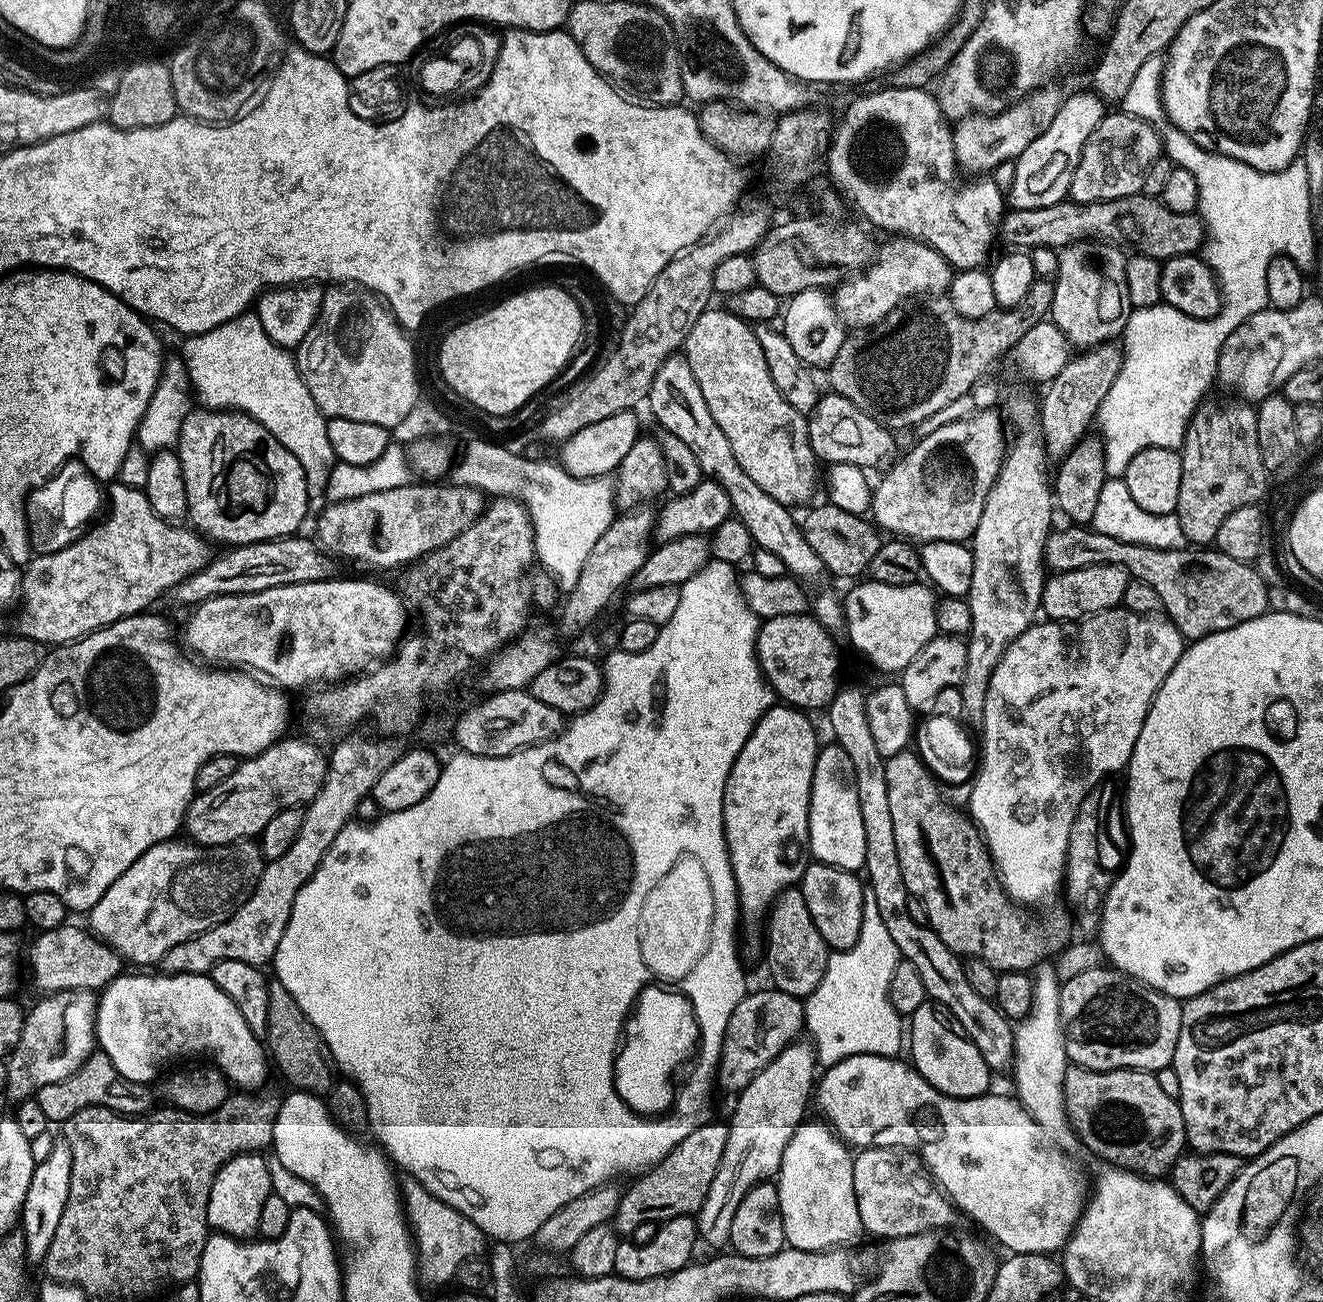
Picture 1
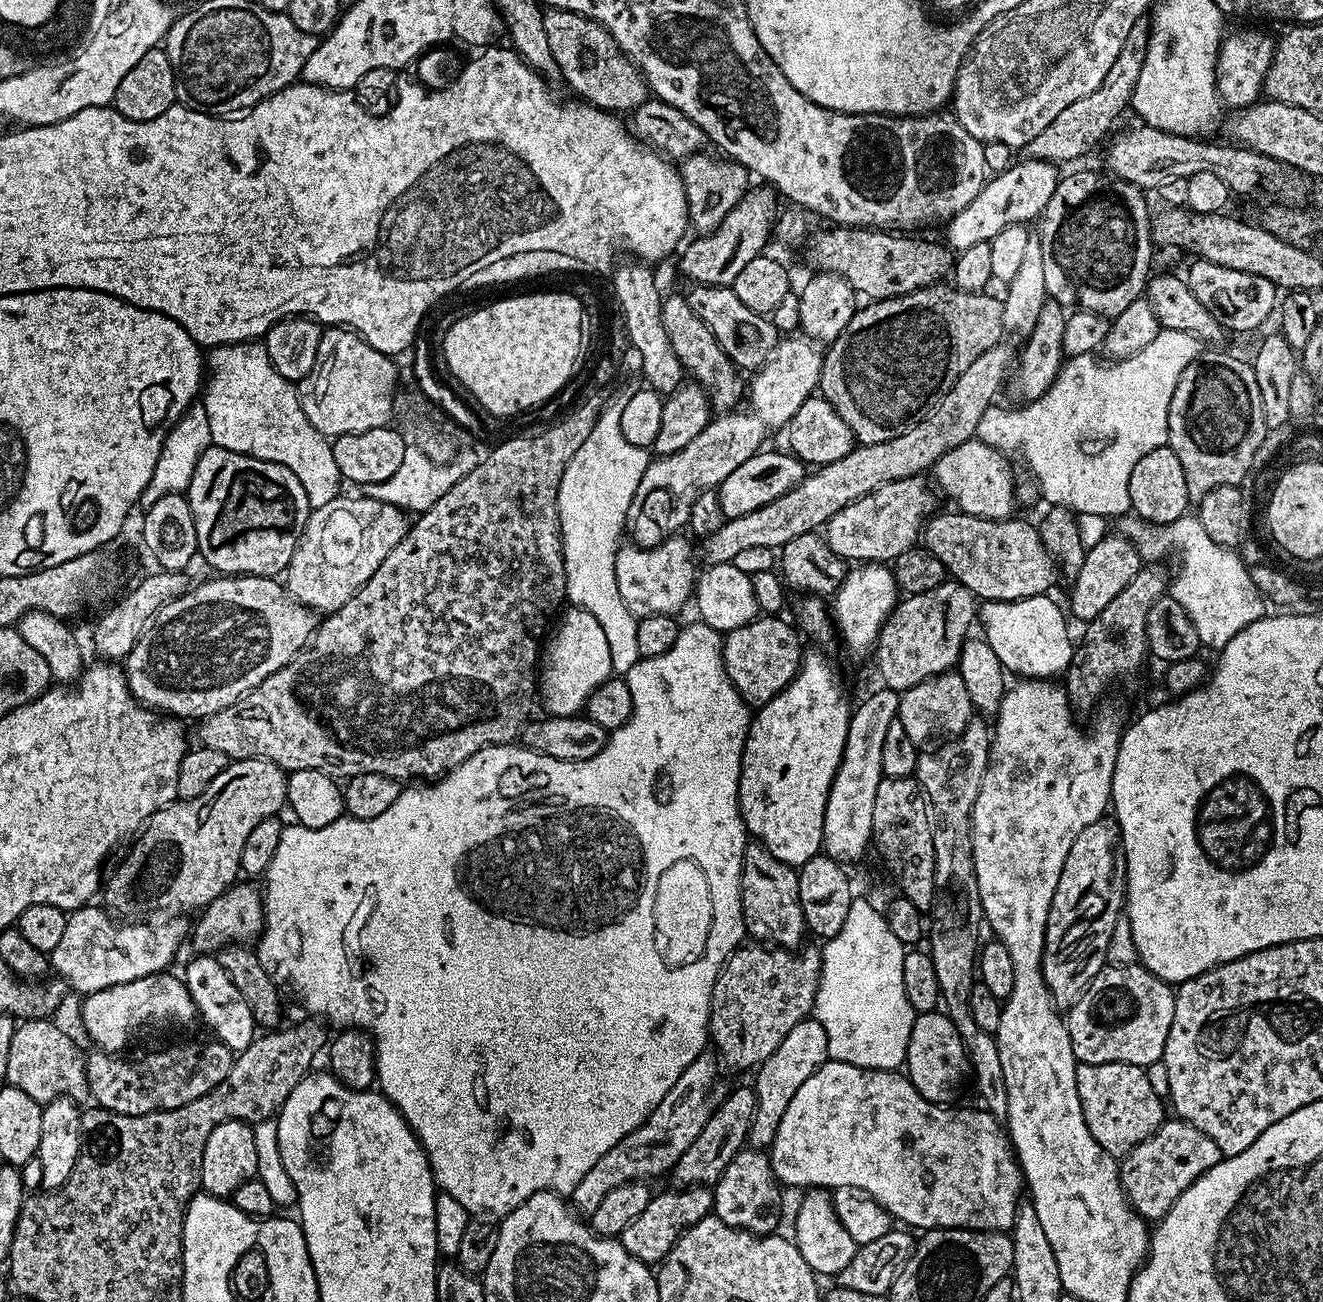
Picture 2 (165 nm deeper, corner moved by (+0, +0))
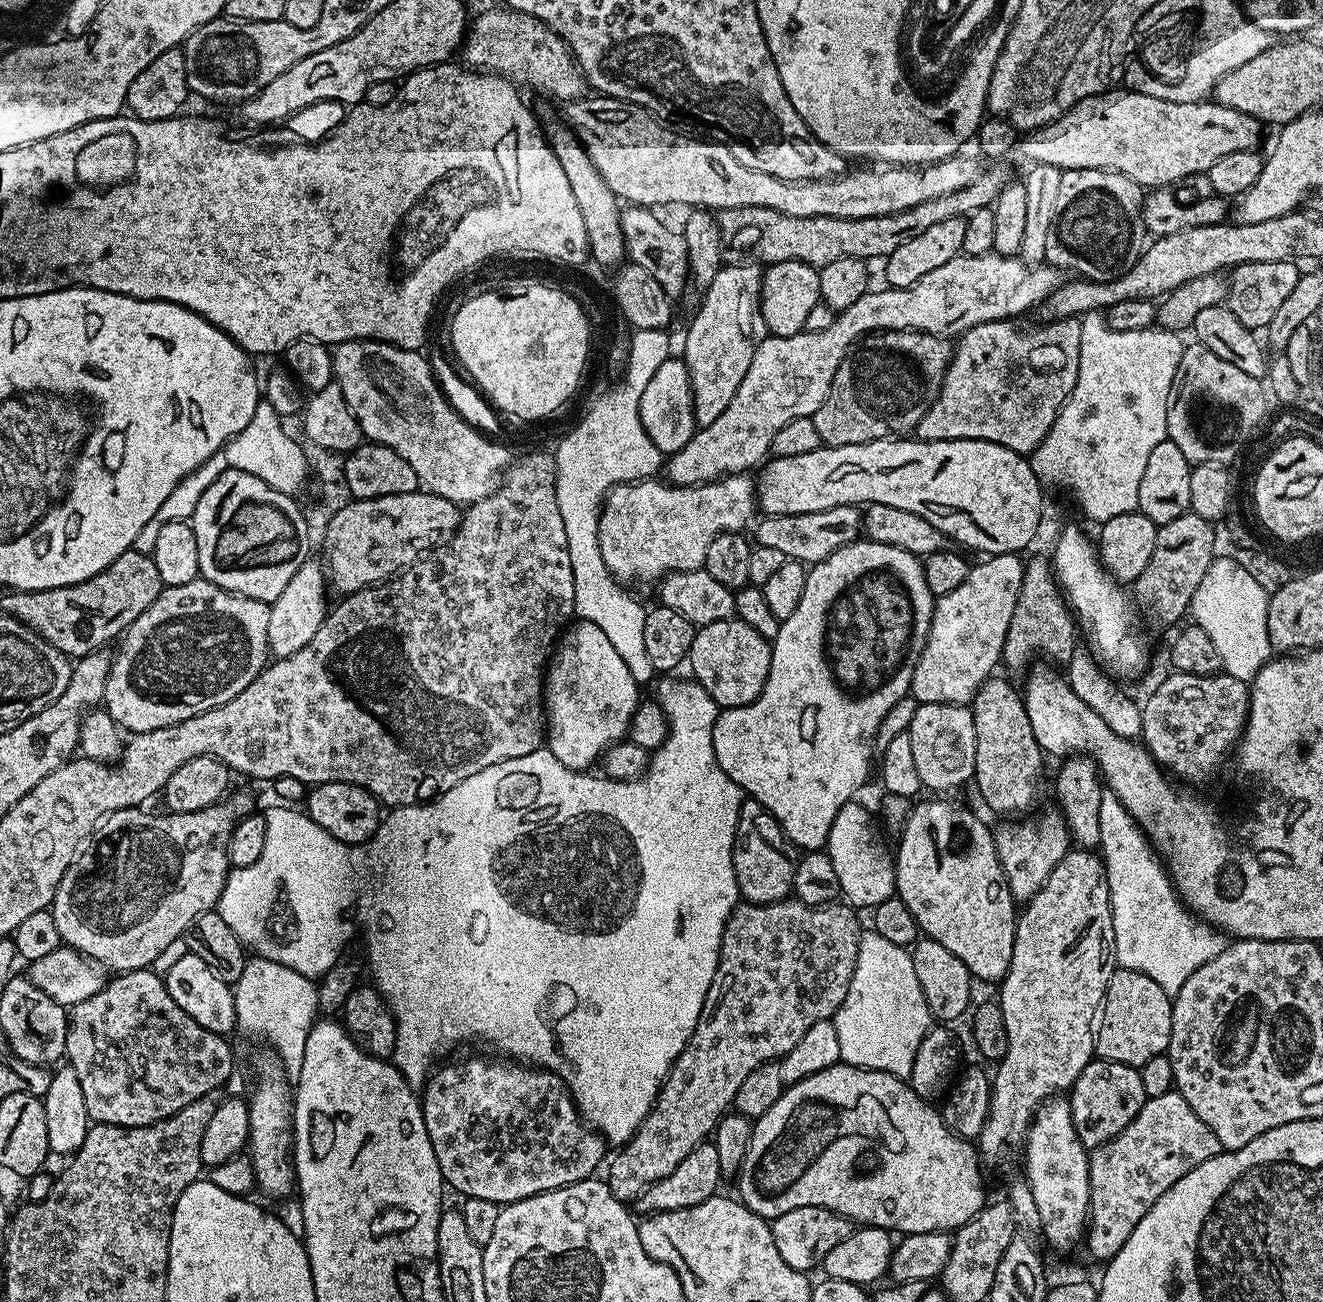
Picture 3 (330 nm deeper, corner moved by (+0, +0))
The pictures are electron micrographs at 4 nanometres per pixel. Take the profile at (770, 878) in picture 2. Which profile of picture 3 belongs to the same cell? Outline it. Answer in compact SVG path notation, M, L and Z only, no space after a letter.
M745 798L740 804L738 826L734 834L732 861L734 862L734 878L738 882L741 897L750 904L773 904L779 900L789 899L793 895L794 846L785 836L780 824L762 806L762 802Z

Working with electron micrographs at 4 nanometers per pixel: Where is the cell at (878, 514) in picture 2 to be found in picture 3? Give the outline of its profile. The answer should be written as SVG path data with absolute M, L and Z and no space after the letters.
M857 505L834 506L830 510L818 510L810 514L778 514L764 516L761 524L755 525L756 544L779 550L785 558L798 560L805 565L817 564L825 560L834 550L852 544L862 532L862 512Z

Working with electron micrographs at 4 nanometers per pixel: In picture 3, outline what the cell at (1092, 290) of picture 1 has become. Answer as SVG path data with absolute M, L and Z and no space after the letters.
M1064 170L1062 187L1058 189L1058 202L1054 209L1054 222L1050 222L1050 234L1046 237L1044 260L1064 274L1075 274L1085 280L1106 282L1116 280L1133 259L1132 247L1145 235L1142 207L1145 193L1140 185L1120 172L1106 170Z

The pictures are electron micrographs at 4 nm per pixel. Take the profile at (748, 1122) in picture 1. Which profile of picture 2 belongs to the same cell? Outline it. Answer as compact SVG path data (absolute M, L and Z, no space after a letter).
M816 1019L798 1022L798 1026L794 1026L794 1030L786 1034L786 1038L782 1038L782 1046L778 1046L778 1050L774 1050L774 1054L770 1054L770 1058L766 1058L755 1073L756 1113L747 1139L751 1147L763 1149L771 1145L778 1130L778 1122L782 1122L782 1114L786 1114L786 1108L790 1106L790 1098L798 1094L798 1086L802 1086L802 1082L806 1082L810 1074L817 1072L827 1059L826 1030Z

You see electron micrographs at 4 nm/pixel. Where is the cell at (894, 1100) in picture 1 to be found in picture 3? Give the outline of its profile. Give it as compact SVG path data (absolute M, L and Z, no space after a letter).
M843 1062L830 1066L826 1070L822 1070L818 1074L810 1074L810 1078L802 1078L796 1084L789 1084L785 1087L784 1092L778 1098L778 1102L774 1102L774 1106L770 1106L770 1110L766 1110L766 1114L755 1117L752 1126L752 1137L750 1138L750 1146L746 1150L746 1158L742 1162L738 1173L738 1181L740 1180L740 1193L738 1199L741 1204L745 1204L750 1210L754 1210L758 1215L765 1218L775 1218L786 1214L786 1210L794 1210L798 1206L822 1206L826 1210L834 1210L839 1216L844 1216L847 1220L851 1220L860 1226L867 1226L870 1228L887 1228L892 1234L907 1234L910 1232L947 1232L951 1233L962 1225L968 1224L976 1217L977 1214L986 1207L986 1199L984 1200L984 1176L980 1173L980 1164L982 1165L982 1157L978 1151L977 1145L971 1140L964 1140L960 1136L955 1136L951 1130L944 1124L943 1115L939 1111L936 1112L929 1101L923 1100L918 1094L914 1094L911 1083L905 1082L899 1076L892 1076L889 1072L875 1072L869 1068L856 1068L852 1064L845 1064Z

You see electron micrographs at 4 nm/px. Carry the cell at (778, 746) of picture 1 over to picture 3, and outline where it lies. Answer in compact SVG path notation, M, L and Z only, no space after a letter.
M858 538L854 543L834 550L825 560L807 569L804 578L802 598L790 614L790 618L780 621L780 629L771 641L772 657L770 658L770 674L766 678L766 686L762 694L754 702L746 706L723 709L714 722L714 754L718 758L718 766L726 770L726 774L740 787L741 792L751 799L762 802L766 810L779 822L780 828L790 843L804 852L819 852L828 843L831 826L835 816L844 804L856 796L855 792L868 780L868 771L874 768L874 745L876 735L894 702L909 695L912 690L912 675L916 669L918 658L928 641L928 631L932 625L932 605L934 597L926 582L926 574L921 557L910 554L898 546L886 546L867 538Z

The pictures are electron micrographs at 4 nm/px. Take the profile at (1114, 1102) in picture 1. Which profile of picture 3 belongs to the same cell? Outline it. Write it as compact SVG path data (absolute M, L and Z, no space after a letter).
M1093 1058L1072 1083L1067 1102L1074 1118L1074 1130L1078 1130L1078 1138L1085 1148L1095 1150L1109 1143L1122 1130L1126 1130L1130 1122L1134 1122L1145 1099L1139 1067Z

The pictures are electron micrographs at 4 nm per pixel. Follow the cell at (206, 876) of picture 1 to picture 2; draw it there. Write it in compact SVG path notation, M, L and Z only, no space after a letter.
M85 906L77 908L69 915L66 931L62 934L58 946L50 953L50 968L59 979L63 980L69 989L79 994L106 990L110 986L118 986L126 982L134 982L138 978L153 976L155 972L163 972L168 963L176 956L180 943L185 943L190 932L190 924L184 918L168 918L165 924L148 924L152 922L117 922L103 907Z

